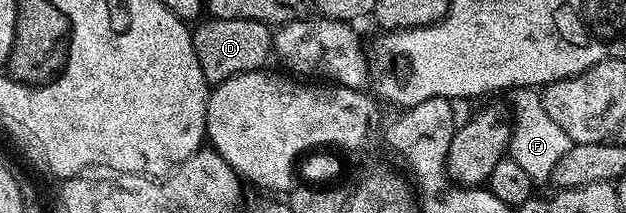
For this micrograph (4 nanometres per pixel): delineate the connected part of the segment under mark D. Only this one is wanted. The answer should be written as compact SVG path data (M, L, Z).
M205 18L191 28L192 44L198 53L198 63L202 65L204 79L209 85L230 81L242 73L261 70L268 58L272 59L273 28L253 19Z

